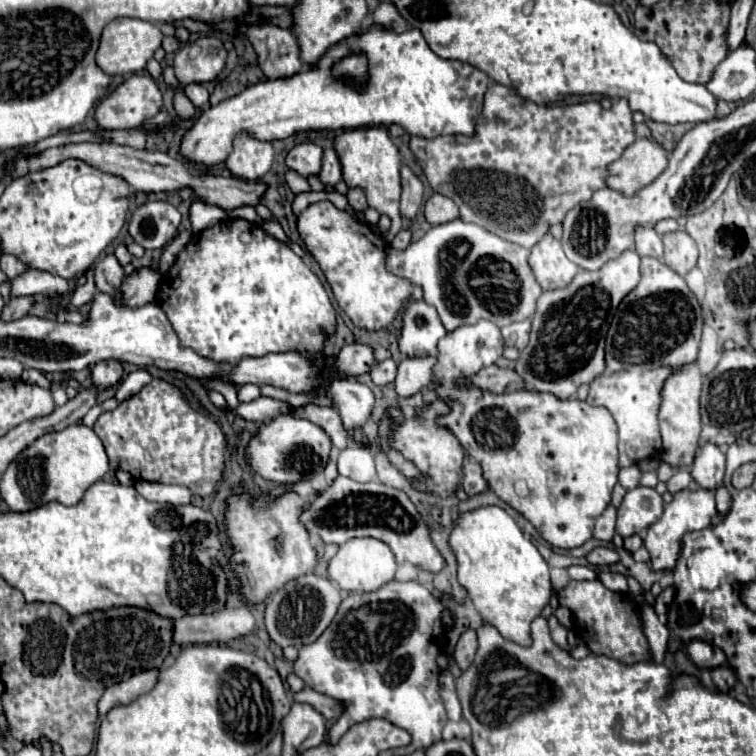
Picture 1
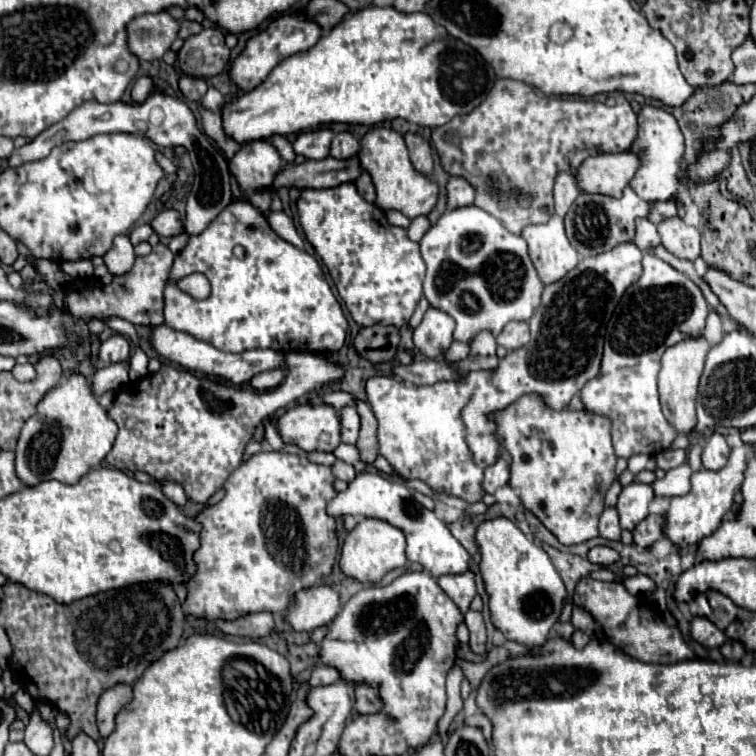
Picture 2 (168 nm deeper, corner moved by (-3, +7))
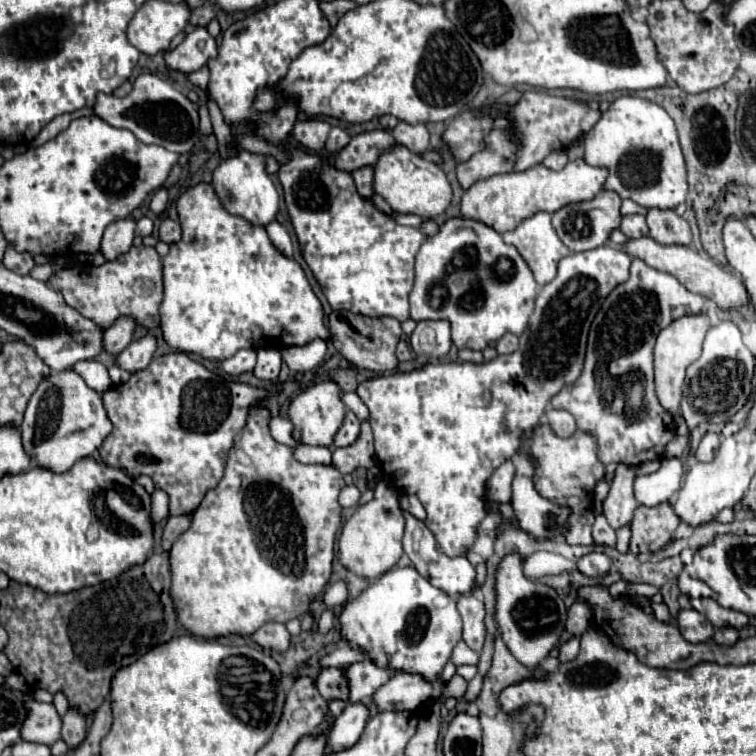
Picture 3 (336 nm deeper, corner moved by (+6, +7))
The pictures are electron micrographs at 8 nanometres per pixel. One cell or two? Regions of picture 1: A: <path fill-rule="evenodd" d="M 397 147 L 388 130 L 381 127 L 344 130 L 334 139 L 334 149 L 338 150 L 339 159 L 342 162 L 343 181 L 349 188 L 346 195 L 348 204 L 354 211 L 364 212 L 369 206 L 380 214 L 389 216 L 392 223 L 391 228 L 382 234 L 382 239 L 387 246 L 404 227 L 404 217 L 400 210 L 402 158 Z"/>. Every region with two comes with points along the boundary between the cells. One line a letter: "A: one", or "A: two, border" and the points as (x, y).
A: two, border (349, 188), (351, 186), (359, 186), (365, 194), (368, 205)

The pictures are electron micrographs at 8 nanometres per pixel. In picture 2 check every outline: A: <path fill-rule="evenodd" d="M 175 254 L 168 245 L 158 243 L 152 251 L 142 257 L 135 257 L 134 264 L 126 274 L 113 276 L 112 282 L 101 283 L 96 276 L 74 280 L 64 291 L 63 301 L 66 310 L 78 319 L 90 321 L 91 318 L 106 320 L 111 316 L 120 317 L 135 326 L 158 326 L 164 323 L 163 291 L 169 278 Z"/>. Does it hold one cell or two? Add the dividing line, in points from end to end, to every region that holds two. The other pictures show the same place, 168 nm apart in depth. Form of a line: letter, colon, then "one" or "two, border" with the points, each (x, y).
A: one

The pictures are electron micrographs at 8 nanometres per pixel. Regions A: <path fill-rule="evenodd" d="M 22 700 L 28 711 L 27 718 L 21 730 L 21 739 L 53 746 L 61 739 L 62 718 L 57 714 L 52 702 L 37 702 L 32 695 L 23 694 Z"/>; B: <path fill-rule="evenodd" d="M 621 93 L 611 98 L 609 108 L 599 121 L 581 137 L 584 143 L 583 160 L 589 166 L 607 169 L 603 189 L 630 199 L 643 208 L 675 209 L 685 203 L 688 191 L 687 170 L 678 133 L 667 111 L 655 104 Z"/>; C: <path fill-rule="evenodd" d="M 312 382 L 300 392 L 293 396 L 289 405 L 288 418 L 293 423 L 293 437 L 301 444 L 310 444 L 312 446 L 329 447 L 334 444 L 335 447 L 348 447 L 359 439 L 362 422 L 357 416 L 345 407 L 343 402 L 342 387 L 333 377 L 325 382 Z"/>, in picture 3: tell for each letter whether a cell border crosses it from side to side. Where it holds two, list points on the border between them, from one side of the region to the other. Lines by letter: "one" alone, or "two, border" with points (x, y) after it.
A: one
B: one
C: two, border (348, 410), (345, 413), (344, 420), (333, 436), (332, 443)

